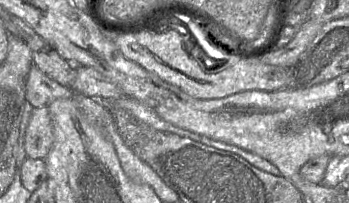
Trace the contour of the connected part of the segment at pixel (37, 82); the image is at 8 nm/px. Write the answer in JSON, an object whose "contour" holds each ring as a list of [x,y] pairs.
{"contour":[[[32,64],[25,79],[25,98],[33,108],[47,107],[57,99],[72,97],[71,88],[60,85]]]}

